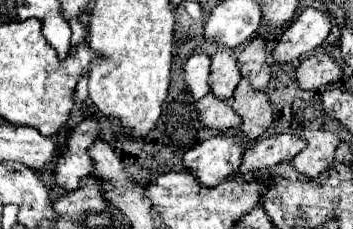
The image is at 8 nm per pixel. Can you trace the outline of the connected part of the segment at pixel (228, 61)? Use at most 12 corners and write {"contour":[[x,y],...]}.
{"contour":[[230,48],[212,54],[210,86],[230,98],[242,74]]}

